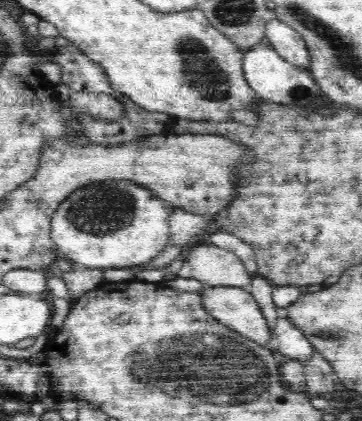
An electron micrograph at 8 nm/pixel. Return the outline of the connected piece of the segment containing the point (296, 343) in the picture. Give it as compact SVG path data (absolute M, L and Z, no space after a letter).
M280 313L280 317L276 320L276 325L273 327L274 339L278 343L277 350L292 359L306 361L312 357L315 349L304 336L304 332L293 327L285 315Z

